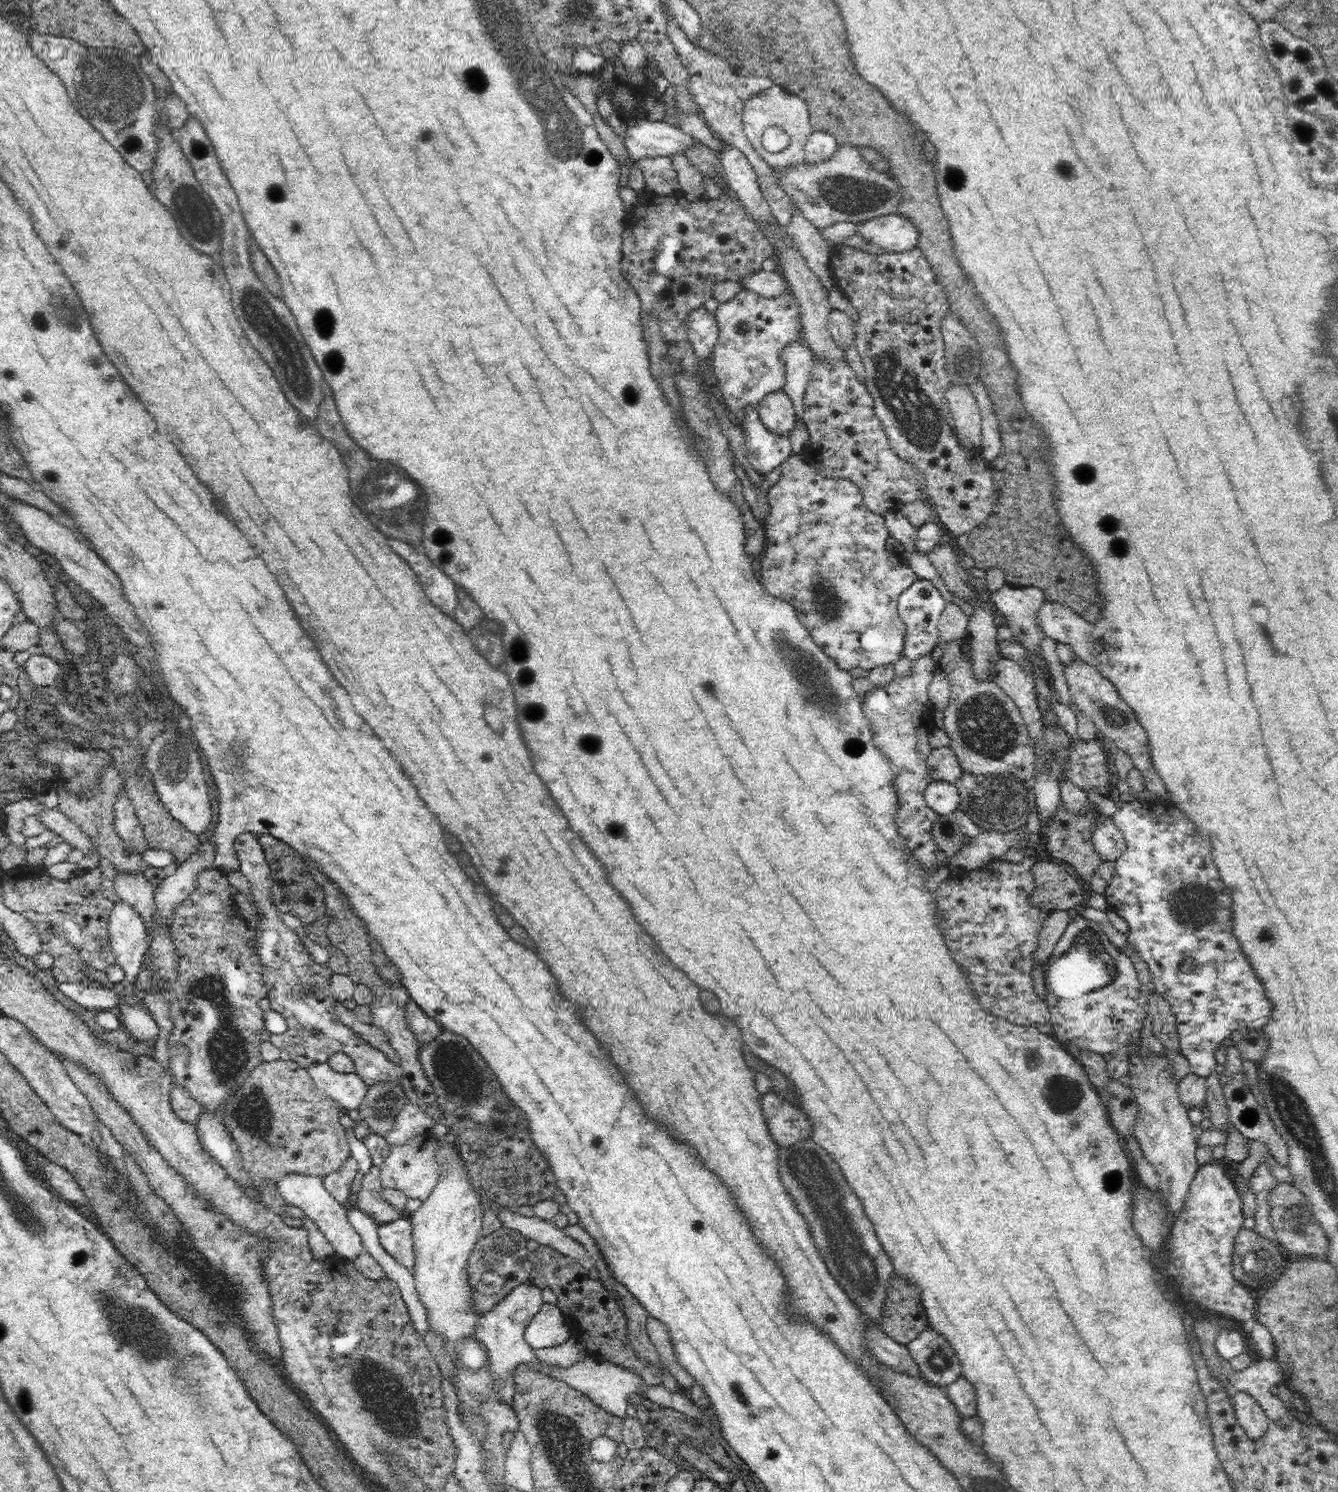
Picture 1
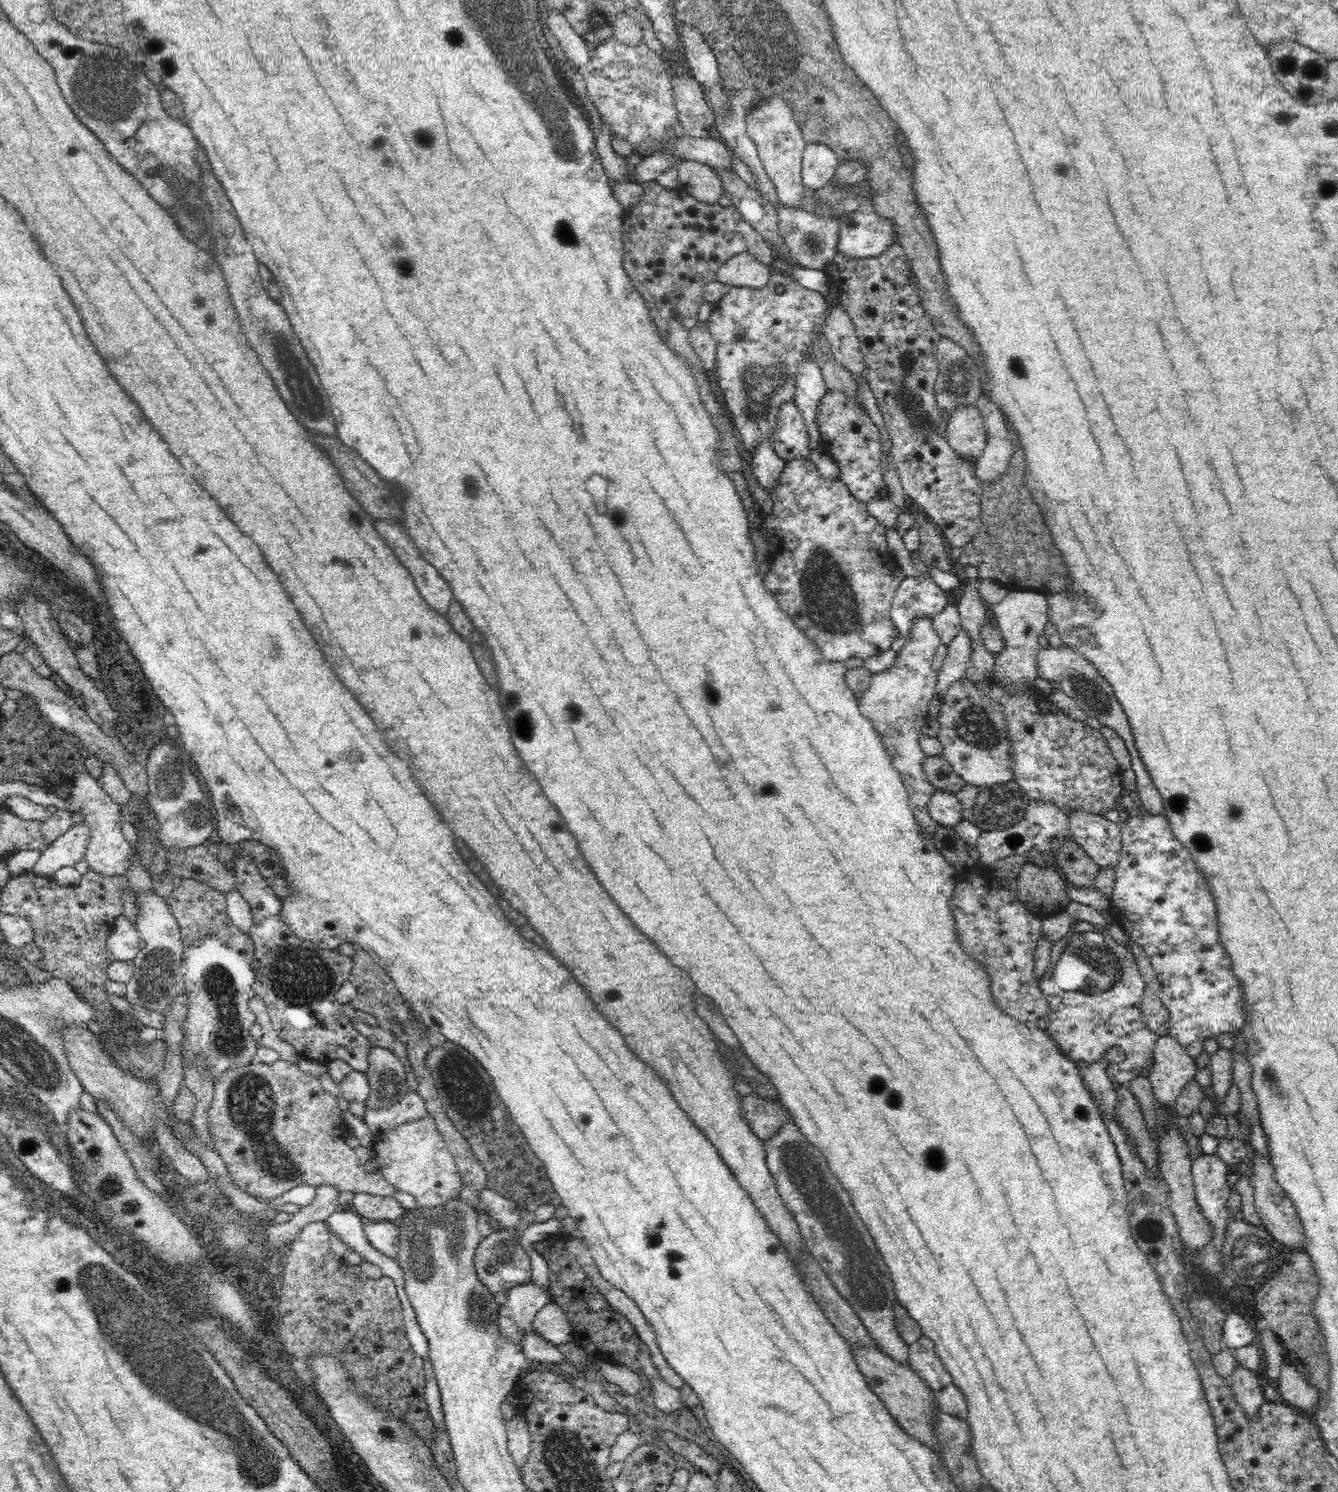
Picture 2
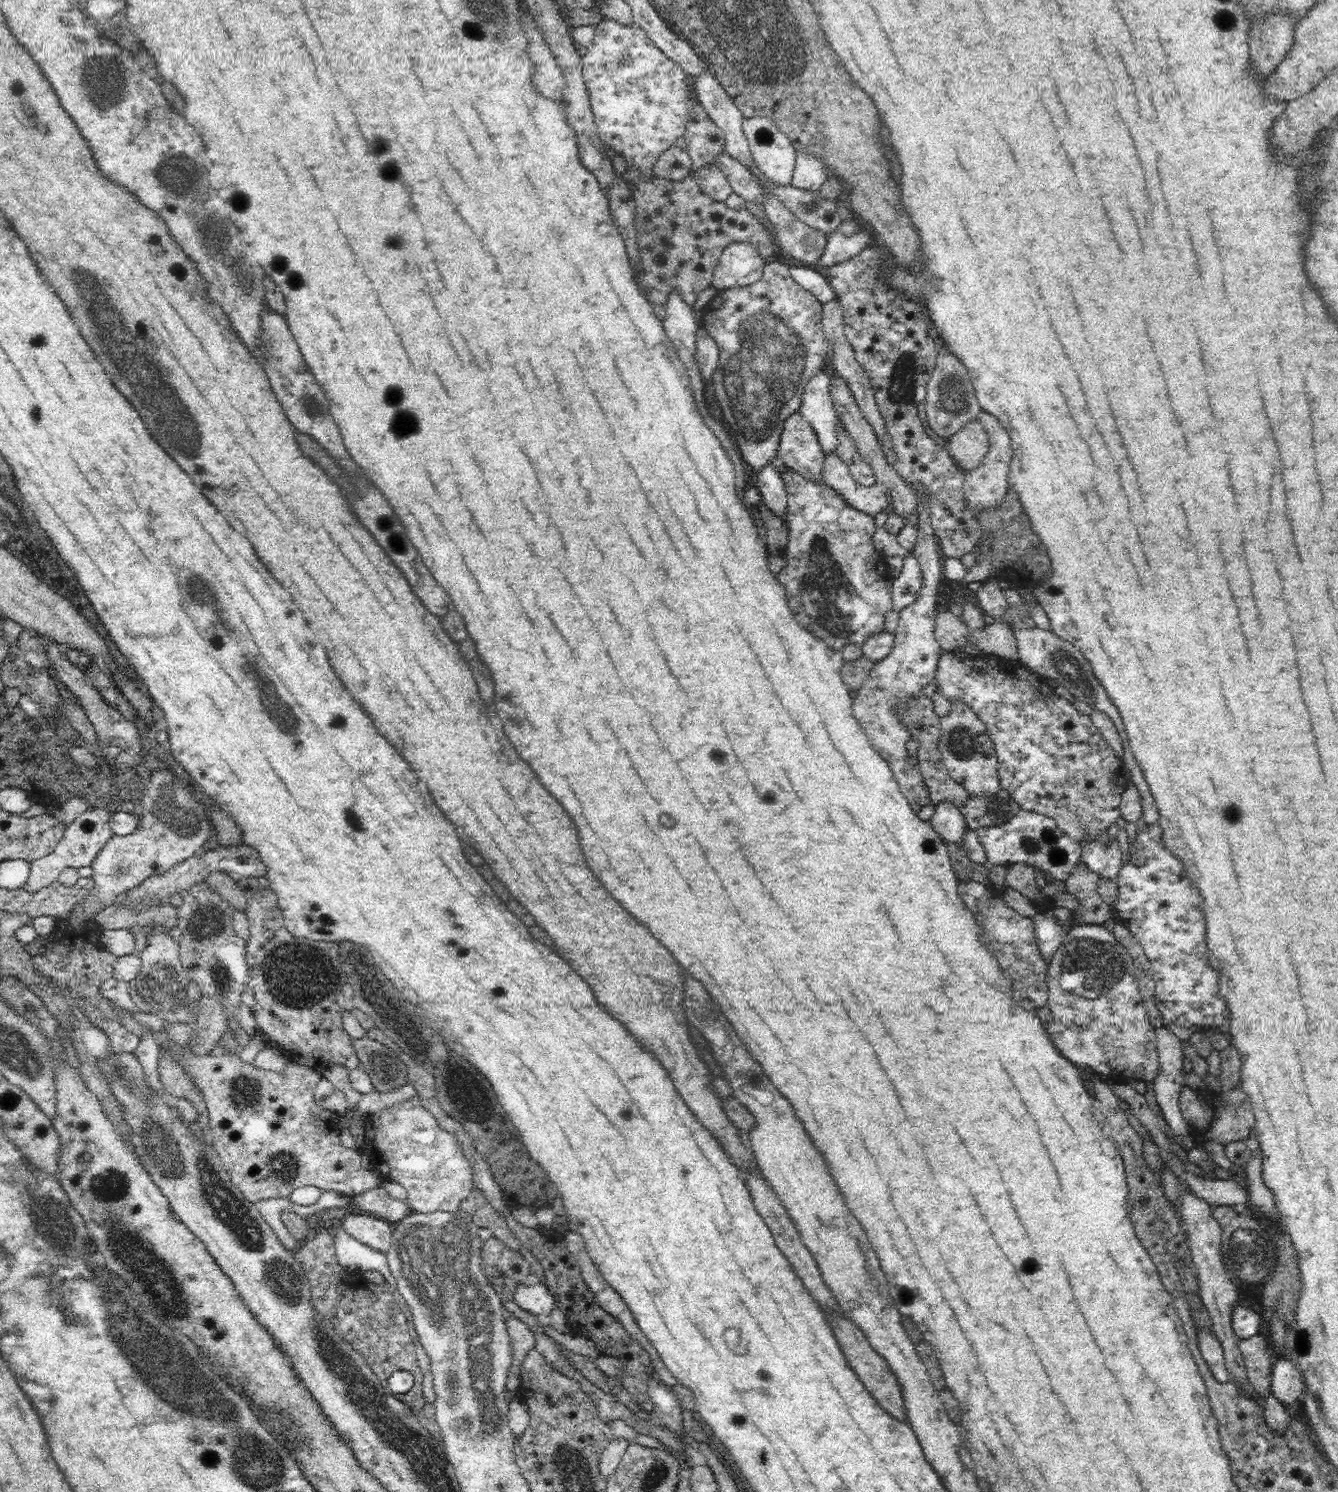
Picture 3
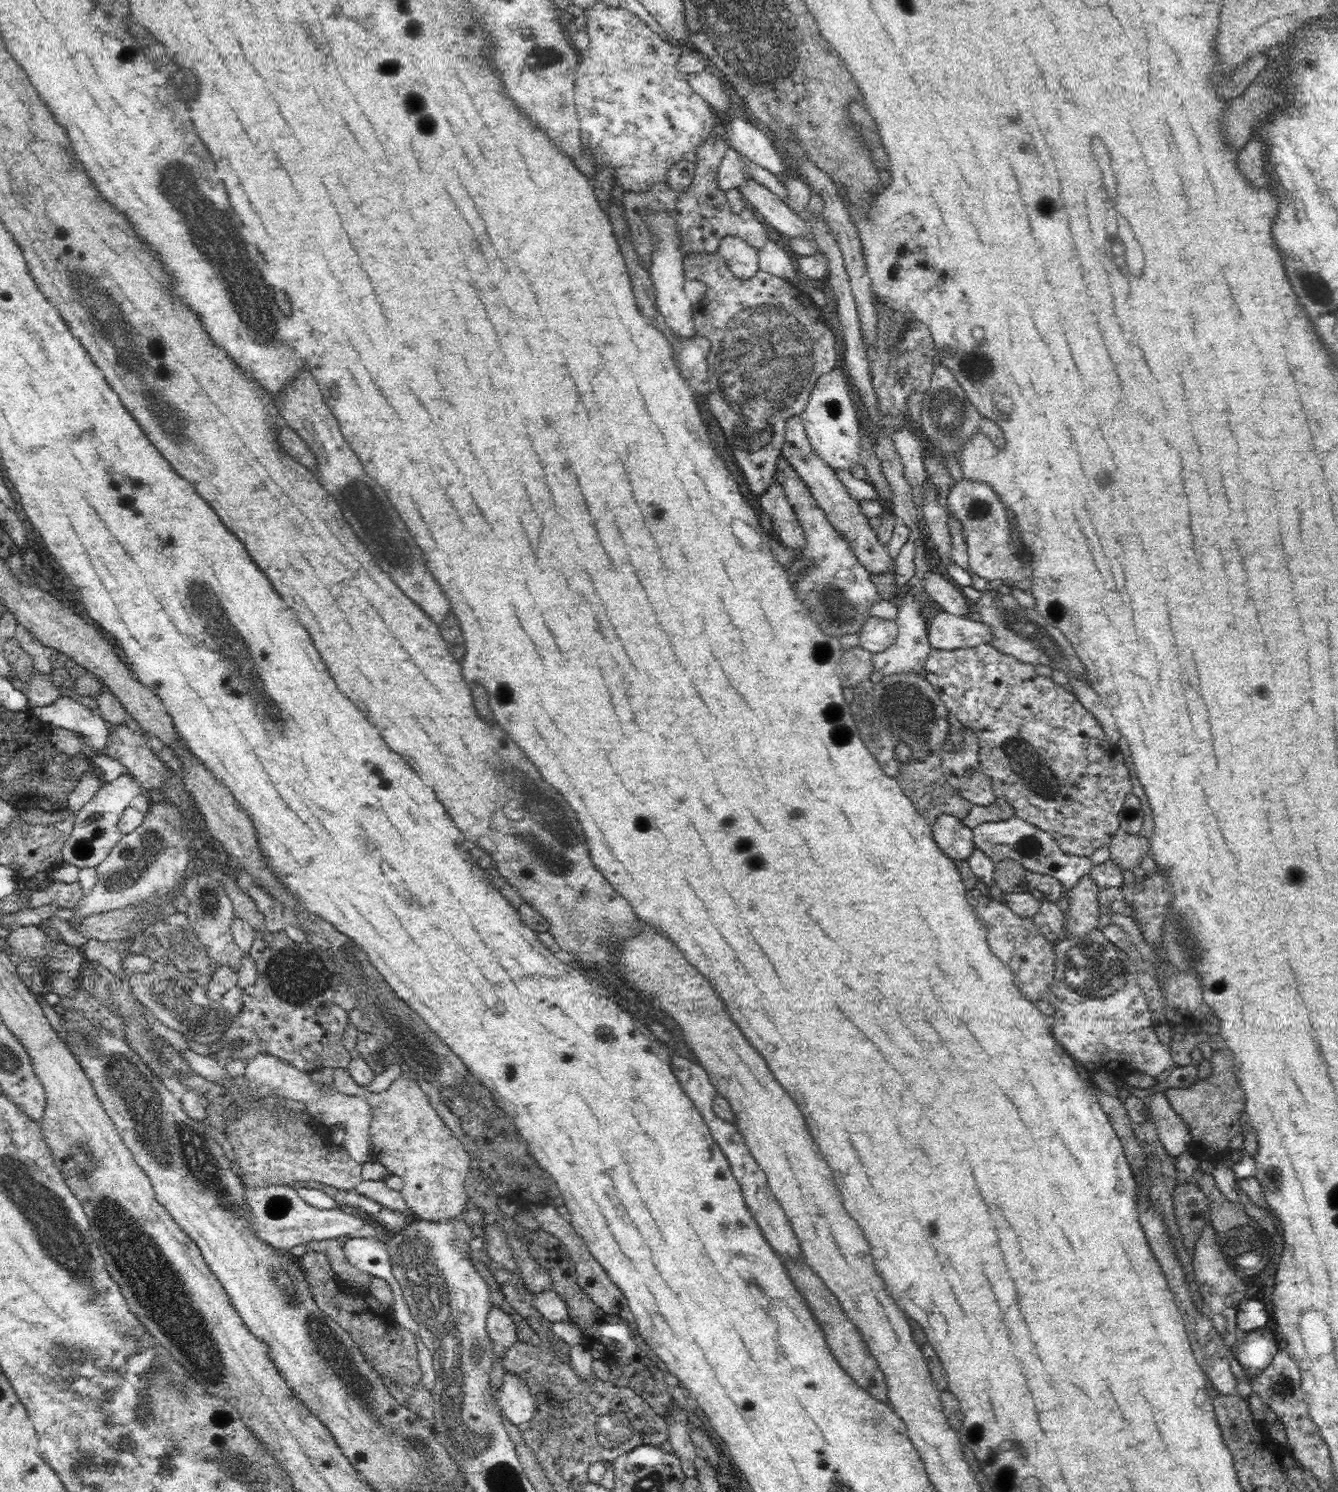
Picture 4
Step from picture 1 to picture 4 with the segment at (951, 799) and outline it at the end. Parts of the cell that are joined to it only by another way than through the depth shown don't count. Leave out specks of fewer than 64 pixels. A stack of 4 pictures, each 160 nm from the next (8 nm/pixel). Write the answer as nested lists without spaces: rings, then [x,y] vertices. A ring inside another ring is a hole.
[[[942,814],[932,826],[935,842],[952,861],[969,858],[976,846],[973,842],[973,830],[964,825],[963,819]]]

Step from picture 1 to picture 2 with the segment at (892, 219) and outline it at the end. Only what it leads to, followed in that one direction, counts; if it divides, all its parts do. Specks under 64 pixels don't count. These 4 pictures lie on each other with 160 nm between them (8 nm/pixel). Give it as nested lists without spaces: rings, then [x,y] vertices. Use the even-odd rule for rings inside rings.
[[[854,211],[847,212],[846,215],[842,215],[839,217],[840,221],[840,232],[838,237],[837,250],[840,251],[843,256],[847,256],[848,258],[868,258],[875,257],[882,252],[887,250],[887,246],[895,241],[895,230],[894,225],[891,220],[880,216],[877,211],[868,212],[868,214],[864,214],[864,212]]]

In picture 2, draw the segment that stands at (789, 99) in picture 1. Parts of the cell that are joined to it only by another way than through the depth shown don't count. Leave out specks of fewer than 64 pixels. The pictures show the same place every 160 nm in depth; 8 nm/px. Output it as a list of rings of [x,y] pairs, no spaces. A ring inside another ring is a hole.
[[[775,95],[758,100],[746,116],[745,129],[747,135],[755,142],[766,174],[776,189],[778,201],[786,207],[802,209],[801,200],[808,191],[801,175],[802,157],[807,144],[796,123],[791,104]]]

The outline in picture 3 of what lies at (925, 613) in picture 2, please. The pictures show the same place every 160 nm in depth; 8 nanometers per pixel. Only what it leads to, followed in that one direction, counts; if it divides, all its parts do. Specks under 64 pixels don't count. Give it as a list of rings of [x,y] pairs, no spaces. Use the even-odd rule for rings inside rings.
[[[912,552],[903,558],[903,566],[898,577],[893,578],[892,605],[893,610],[900,612],[912,602],[918,600],[923,576],[920,563]]]

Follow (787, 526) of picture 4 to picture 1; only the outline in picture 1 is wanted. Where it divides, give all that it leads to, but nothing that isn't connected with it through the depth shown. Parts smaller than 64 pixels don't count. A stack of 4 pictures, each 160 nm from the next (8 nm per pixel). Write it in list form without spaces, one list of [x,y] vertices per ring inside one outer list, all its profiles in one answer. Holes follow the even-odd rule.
[[[748,404],[742,415],[744,422],[740,427],[745,438],[748,461],[752,469],[765,478],[794,455],[790,437],[770,432],[764,426],[757,407],[751,404]]]

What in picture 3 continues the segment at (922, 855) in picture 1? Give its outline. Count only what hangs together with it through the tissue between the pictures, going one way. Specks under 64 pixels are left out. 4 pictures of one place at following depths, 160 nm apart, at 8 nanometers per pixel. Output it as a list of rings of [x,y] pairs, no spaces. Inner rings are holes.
[[[922,483],[915,484],[914,487],[919,502],[919,521],[917,524],[916,546],[913,548],[912,553],[920,563],[923,576],[920,596],[918,596],[916,602],[912,602],[912,605],[908,605],[899,612],[899,621],[896,631],[893,633],[893,647],[882,660],[876,662],[871,668],[870,678],[865,680],[865,683],[857,692],[858,695],[853,699],[853,715],[862,725],[862,729],[864,729],[866,736],[870,739],[872,748],[874,748],[876,752],[879,752],[879,755],[882,756],[884,760],[887,760],[897,783],[900,785],[900,792],[904,793],[905,798],[910,801],[911,808],[914,812],[919,814],[921,808],[932,804],[932,801],[930,801],[930,794],[923,774],[921,773],[917,757],[911,757],[908,755],[908,751],[906,751],[906,743],[911,739],[911,734],[908,732],[903,720],[901,720],[901,714],[899,714],[899,712],[902,711],[900,704],[903,704],[903,702],[907,701],[910,697],[915,697],[915,695],[922,693],[922,689],[926,684],[933,683],[935,680],[937,662],[941,657],[940,654],[944,652],[936,640],[935,632],[933,631],[937,617],[936,598],[938,584],[940,584],[944,576],[942,575],[943,568],[940,567],[942,566],[942,564],[940,564],[941,545],[939,544],[939,538],[934,532],[934,527],[932,527],[930,511],[928,511],[928,501],[922,497],[922,494],[926,494],[926,487],[924,487]]]

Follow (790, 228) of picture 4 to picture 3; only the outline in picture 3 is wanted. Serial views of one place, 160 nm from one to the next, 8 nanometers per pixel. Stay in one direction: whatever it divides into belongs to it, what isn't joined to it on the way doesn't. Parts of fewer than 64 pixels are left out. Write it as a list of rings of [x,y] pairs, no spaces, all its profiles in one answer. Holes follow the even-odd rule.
[[[722,152],[714,164],[720,167],[720,171],[727,176],[728,182],[733,192],[741,196],[747,202],[757,202],[764,204],[764,189],[754,177],[753,172],[747,166],[744,166],[739,160],[732,158],[728,152]]]

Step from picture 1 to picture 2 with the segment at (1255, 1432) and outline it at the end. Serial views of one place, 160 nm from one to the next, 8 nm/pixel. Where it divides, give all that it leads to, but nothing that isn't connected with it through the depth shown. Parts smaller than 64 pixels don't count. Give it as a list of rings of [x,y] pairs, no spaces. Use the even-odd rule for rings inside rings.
[[[1235,1363],[1234,1370],[1229,1380],[1234,1399],[1251,1420],[1256,1420],[1262,1408],[1261,1404],[1266,1400],[1264,1390],[1258,1383],[1257,1373],[1238,1363]]]

